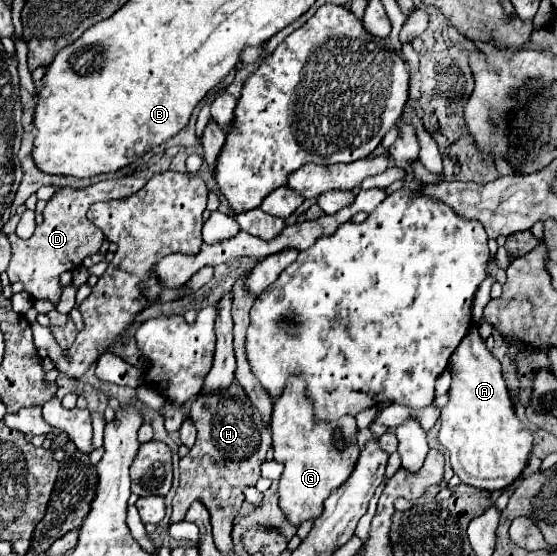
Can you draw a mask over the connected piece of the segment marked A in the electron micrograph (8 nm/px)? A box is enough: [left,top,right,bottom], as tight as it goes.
[439,325,533,491]

